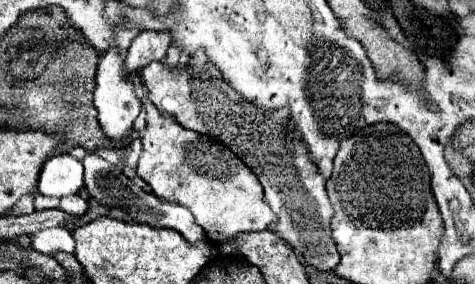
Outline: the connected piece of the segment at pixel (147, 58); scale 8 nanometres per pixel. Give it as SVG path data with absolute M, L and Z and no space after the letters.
M141 31L133 41L125 57L125 75L131 75L135 69L143 69L153 61L163 61L169 47L169 35L157 31Z

